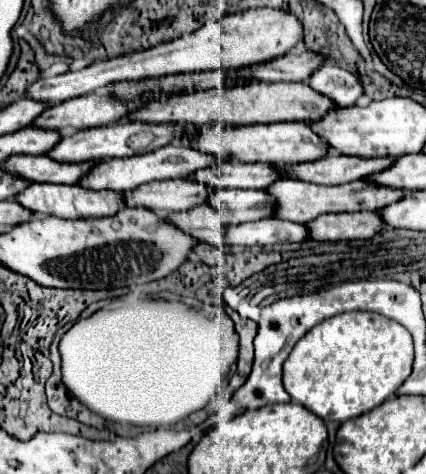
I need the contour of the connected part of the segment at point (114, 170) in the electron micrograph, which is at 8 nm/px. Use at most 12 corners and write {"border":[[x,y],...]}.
{"border":[[196,148],[102,160],[80,180],[86,188],[132,190],[184,178],[218,164]]}

